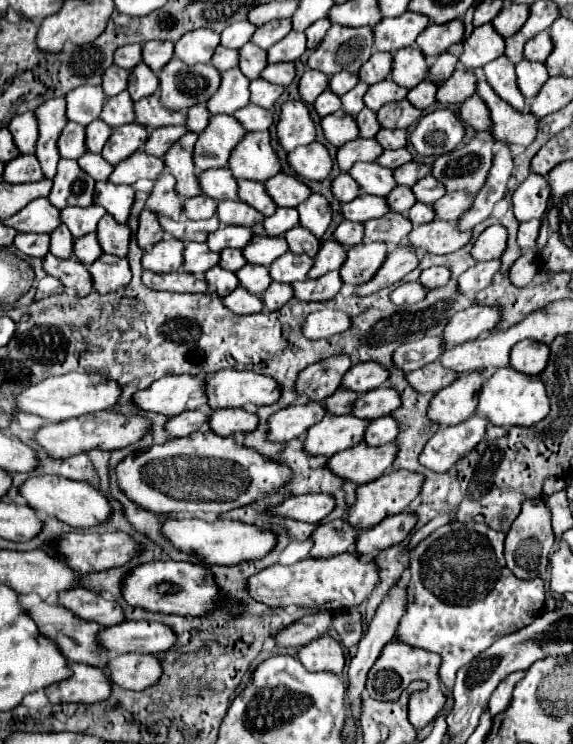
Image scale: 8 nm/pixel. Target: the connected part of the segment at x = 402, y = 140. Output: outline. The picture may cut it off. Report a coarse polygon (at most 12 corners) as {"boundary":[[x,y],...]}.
{"boundary":[[379,130],[375,140],[383,148],[403,148],[405,130]]}

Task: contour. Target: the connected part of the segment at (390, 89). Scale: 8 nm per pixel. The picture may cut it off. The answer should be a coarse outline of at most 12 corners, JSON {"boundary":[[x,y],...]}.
{"boundary":[[391,78],[369,86],[363,102],[377,112],[385,102],[407,96],[407,88]]}

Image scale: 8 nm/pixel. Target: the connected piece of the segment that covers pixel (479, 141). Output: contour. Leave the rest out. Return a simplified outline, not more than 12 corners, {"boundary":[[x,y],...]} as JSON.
{"boundary":[[491,138],[439,156],[431,176],[447,192],[477,194],[489,174]]}

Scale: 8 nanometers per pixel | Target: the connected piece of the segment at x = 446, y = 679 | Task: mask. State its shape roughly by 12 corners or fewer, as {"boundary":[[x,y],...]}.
{"boundary":[[449,522],[409,558],[397,636],[455,674],[543,614],[505,534]]}

